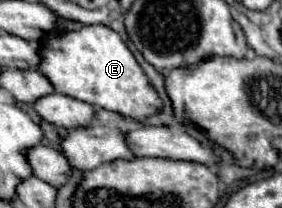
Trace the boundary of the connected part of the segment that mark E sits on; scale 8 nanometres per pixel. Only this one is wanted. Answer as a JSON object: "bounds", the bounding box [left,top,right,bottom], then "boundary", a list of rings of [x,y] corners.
{"bounds":[39,26,163,124],"boundary":[[[85,26],[81,30],[67,30],[63,34],[53,32],[49,46],[41,48],[41,56],[43,60],[39,64],[39,72],[49,78],[59,94],[113,110],[139,124],[143,124],[163,104],[133,52],[127,48],[121,36],[107,26]]]}

